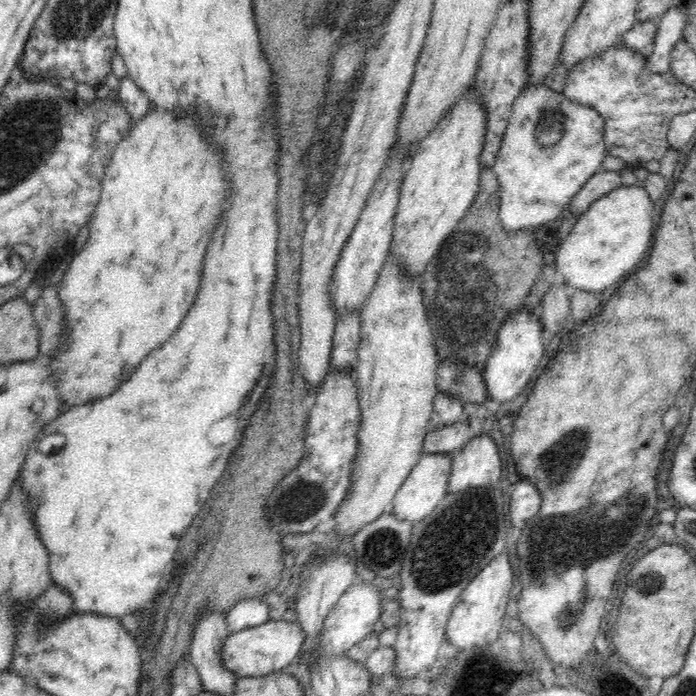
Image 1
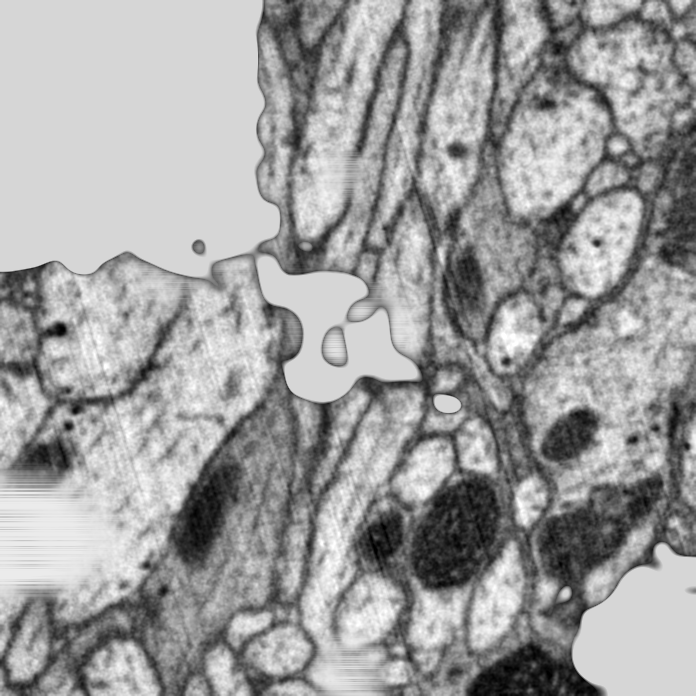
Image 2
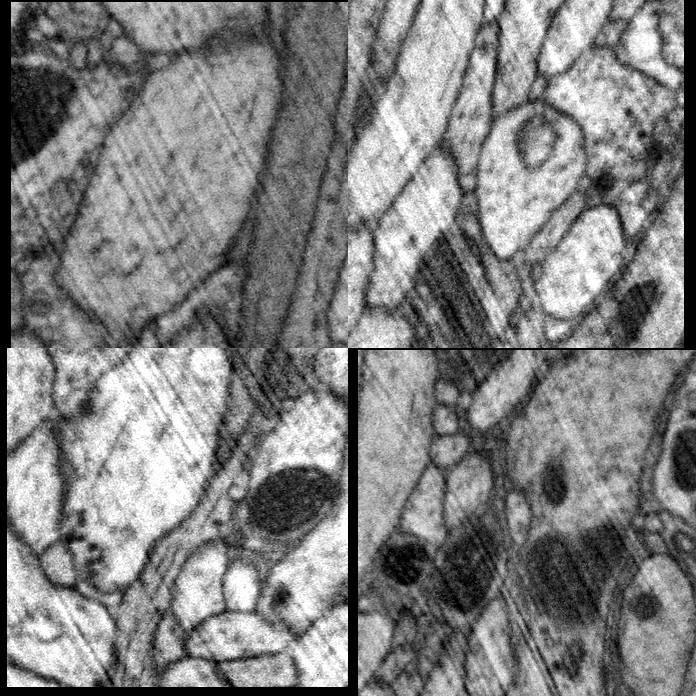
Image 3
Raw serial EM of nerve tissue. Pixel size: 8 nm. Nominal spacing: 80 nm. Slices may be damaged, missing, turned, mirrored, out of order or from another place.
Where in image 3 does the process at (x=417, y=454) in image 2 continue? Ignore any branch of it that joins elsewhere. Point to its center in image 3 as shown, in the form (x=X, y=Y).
(x=423, y=517)

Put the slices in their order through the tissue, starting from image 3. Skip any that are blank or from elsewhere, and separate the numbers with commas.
3, 1, 2

